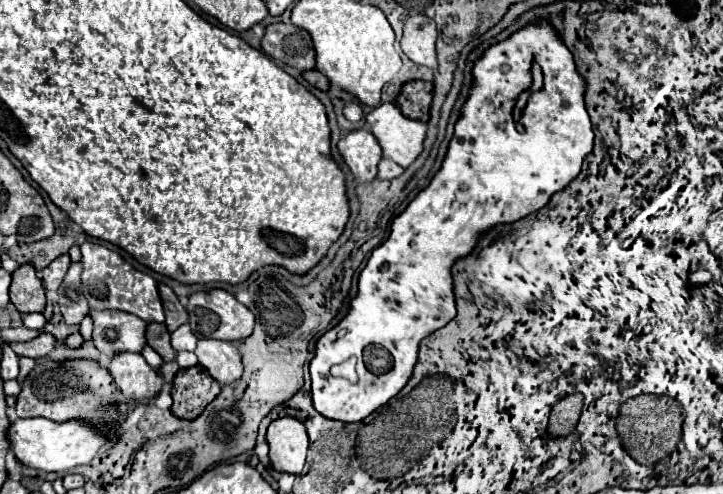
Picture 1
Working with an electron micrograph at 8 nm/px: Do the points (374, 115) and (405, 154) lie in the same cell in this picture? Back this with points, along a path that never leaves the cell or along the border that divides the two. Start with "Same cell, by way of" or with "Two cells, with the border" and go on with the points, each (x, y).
Same cell, by way of (386, 121)

